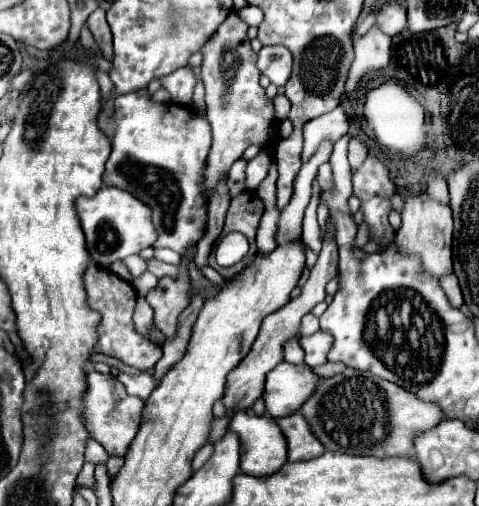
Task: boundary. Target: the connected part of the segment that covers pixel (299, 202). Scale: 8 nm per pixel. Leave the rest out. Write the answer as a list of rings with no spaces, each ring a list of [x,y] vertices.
[[[325,142],[317,154],[305,162],[295,178],[295,192],[291,202],[281,210],[281,220],[279,220],[279,230],[277,230],[277,244],[285,244],[291,242],[295,238],[301,236],[301,220],[303,220],[303,212],[309,204],[311,198],[311,182],[317,176],[317,168],[329,160],[331,154],[331,144]]]

